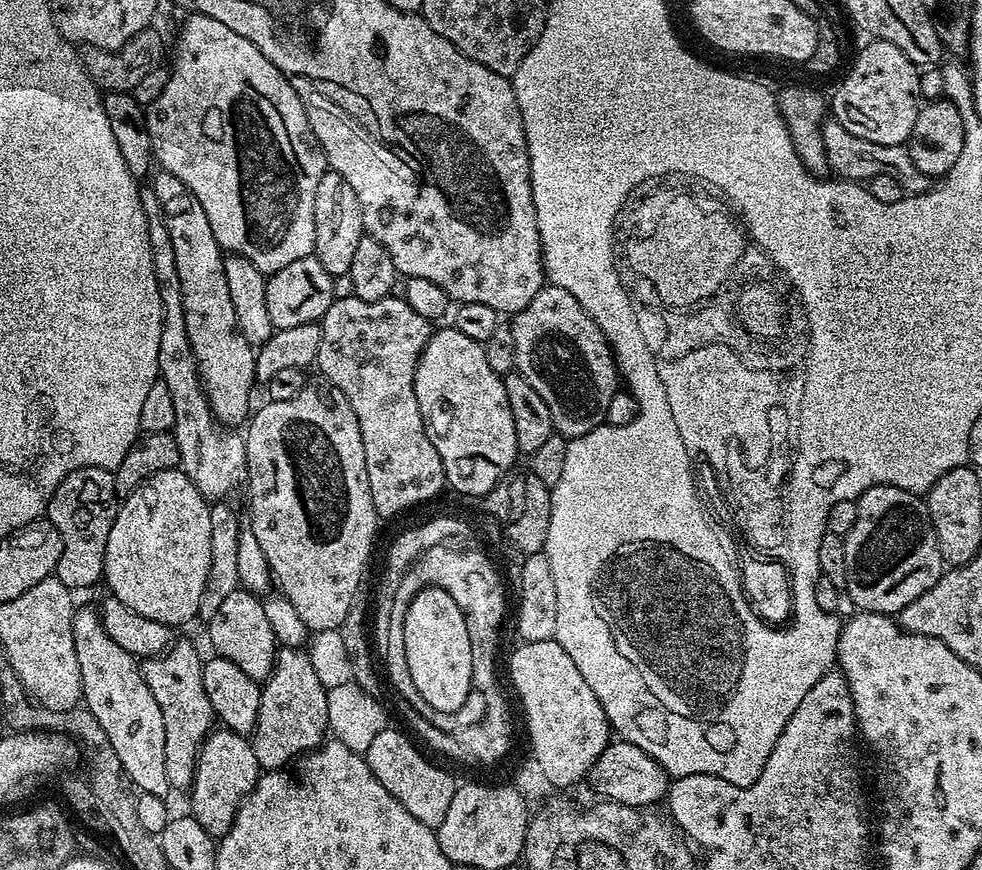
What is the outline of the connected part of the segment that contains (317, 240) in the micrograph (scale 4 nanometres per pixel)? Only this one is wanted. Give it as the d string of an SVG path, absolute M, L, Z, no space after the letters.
M334 171L324 173L322 182L318 182L318 190L314 194L314 255L322 266L334 278L347 277L350 262L358 247L358 242L366 235L362 222L362 206L358 206L358 198L354 190L350 190L350 182L342 178L342 174Z

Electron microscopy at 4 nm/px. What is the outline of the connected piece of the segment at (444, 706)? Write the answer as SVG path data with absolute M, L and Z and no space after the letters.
M424 588L410 602L405 620L407 665L414 686L437 714L456 712L473 691L466 618L446 589Z

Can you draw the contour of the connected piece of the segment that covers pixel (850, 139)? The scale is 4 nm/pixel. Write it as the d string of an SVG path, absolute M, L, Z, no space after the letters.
M835 118L825 119L820 133L824 153L828 159L828 168L836 171L833 173L839 179L866 182L878 174L890 174L890 178L894 178L904 187L905 193L915 194L929 191L929 177L924 176L922 170L918 170L918 166L914 166L904 144L882 146L878 142L866 142L866 138L858 138L854 134L850 134L850 130L846 130L846 126L842 126L842 122L838 122Z

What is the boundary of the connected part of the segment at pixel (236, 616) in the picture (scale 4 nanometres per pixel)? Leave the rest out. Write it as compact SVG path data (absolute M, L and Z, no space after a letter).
M239 587L234 594L222 601L218 606L214 618L206 621L208 628L208 640L212 643L212 652L217 656L234 662L243 673L248 674L257 682L268 679L272 667L276 661L278 645L276 635L266 618L264 600L257 593L247 592L245 588Z

